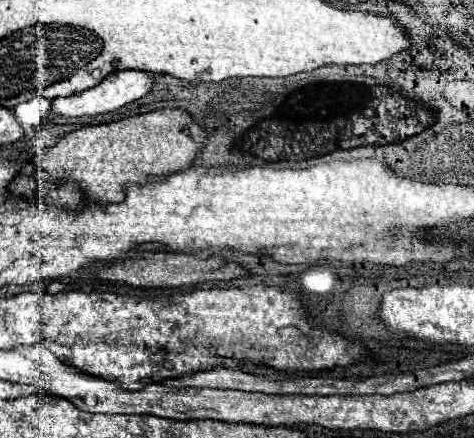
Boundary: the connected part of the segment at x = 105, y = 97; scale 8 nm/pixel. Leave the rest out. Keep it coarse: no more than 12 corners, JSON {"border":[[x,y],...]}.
{"border":[[113,72],[101,84],[53,98],[59,116],[99,116],[151,90],[147,72]]}

